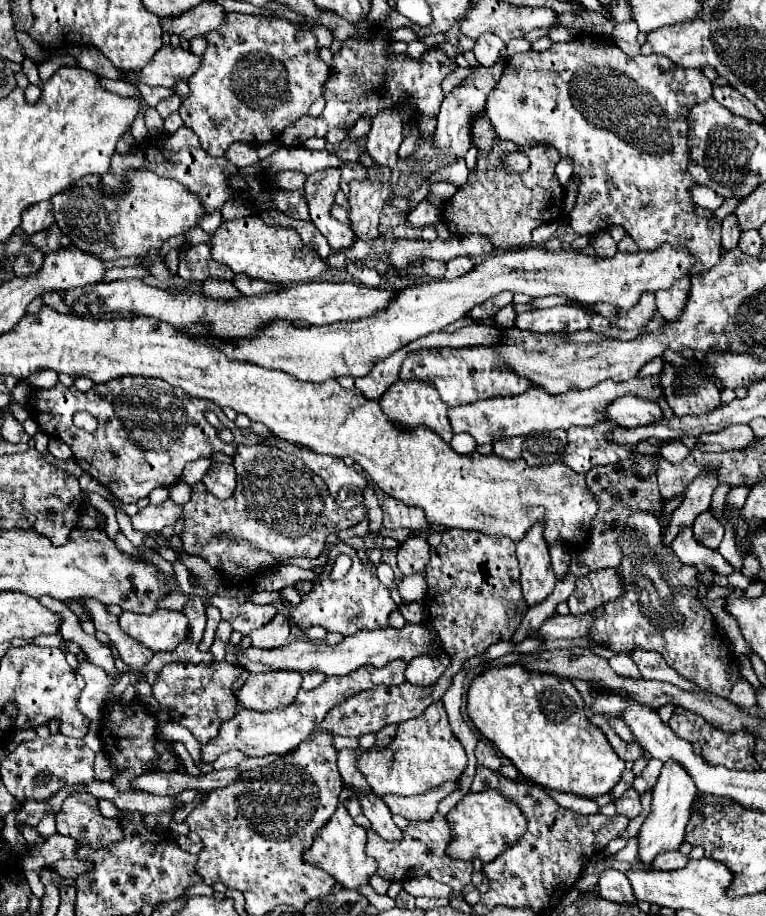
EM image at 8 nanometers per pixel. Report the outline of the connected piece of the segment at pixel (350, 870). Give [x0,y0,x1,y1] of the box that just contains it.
[303,805,377,889]

